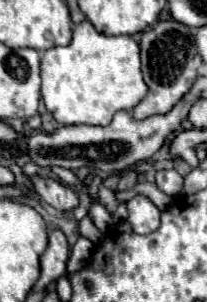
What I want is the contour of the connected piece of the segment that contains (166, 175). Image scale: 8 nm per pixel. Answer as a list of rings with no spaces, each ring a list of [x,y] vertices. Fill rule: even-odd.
[[[159,170],[155,174],[155,184],[161,192],[165,192],[169,196],[175,196],[183,188],[183,176],[175,170]]]

